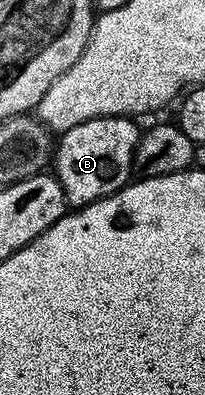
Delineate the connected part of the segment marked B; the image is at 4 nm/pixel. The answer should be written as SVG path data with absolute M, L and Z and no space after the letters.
M100 116L60 133L51 157L51 172L57 177L70 205L90 204L102 196L115 194L130 183L137 145L143 135L142 129L137 129L137 122L127 116Z

